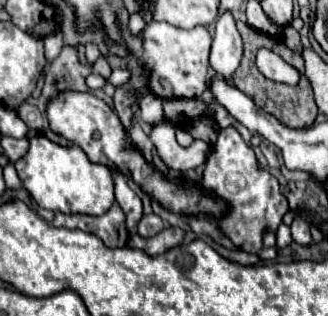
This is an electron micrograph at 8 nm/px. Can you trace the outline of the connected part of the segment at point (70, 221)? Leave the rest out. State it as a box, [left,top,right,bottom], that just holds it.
[52,203,128,249]

